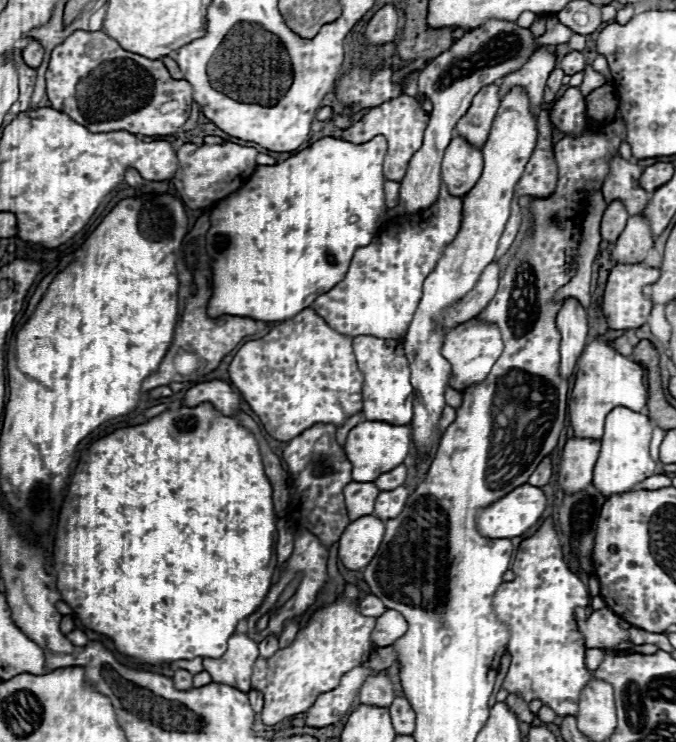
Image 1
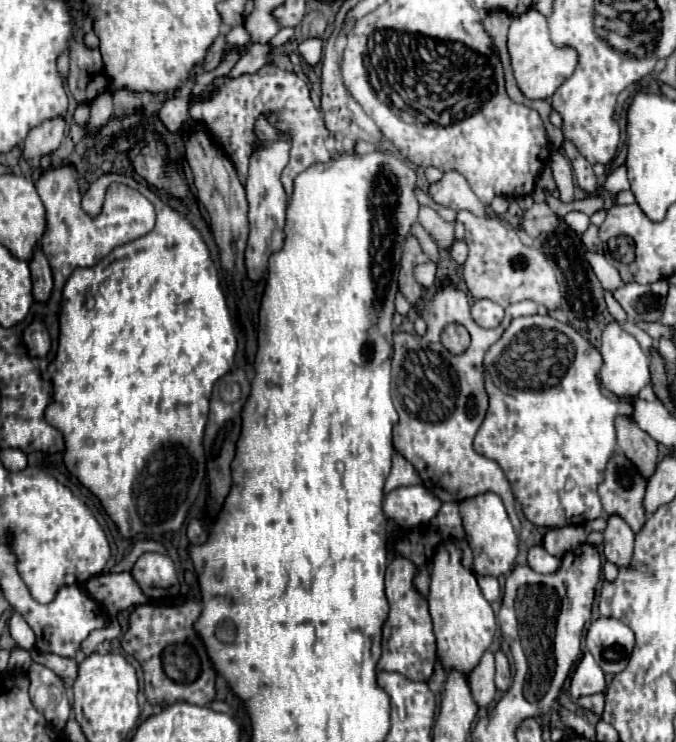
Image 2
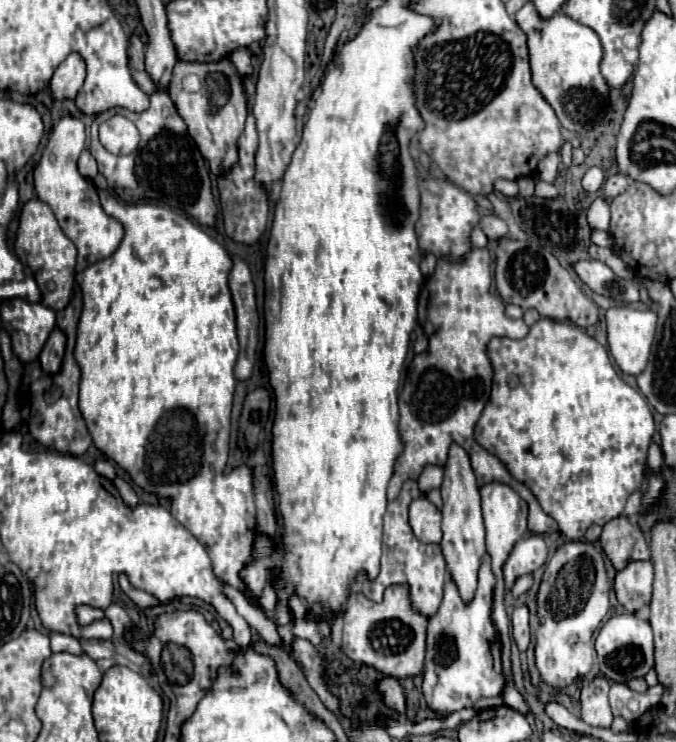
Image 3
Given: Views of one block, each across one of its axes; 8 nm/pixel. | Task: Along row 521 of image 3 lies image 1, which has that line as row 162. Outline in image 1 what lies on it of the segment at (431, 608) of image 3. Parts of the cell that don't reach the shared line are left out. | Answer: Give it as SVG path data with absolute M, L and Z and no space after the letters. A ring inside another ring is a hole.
M402 94L398 98L392 98L390 102L382 102L380 106L370 108L370 112L362 120L358 120L354 126L344 130L342 138L348 140L348 142L354 142L354 144L362 144L362 142L372 140L378 134L386 136L388 154L386 154L386 160L384 160L384 176L388 180L400 182L406 174L406 168L408 168L412 154L422 146L422 138L424 138L424 130L428 126L428 118L430 118L430 114L420 106L418 98Z

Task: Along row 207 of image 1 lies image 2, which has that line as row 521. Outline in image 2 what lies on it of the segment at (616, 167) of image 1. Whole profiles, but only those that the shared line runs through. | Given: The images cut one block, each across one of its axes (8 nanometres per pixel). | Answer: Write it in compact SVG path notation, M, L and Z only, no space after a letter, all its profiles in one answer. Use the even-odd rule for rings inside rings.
M614 454L606 466L598 494L606 516L620 516L638 534L646 522L646 510L642 506L646 482L630 460L622 454Z

